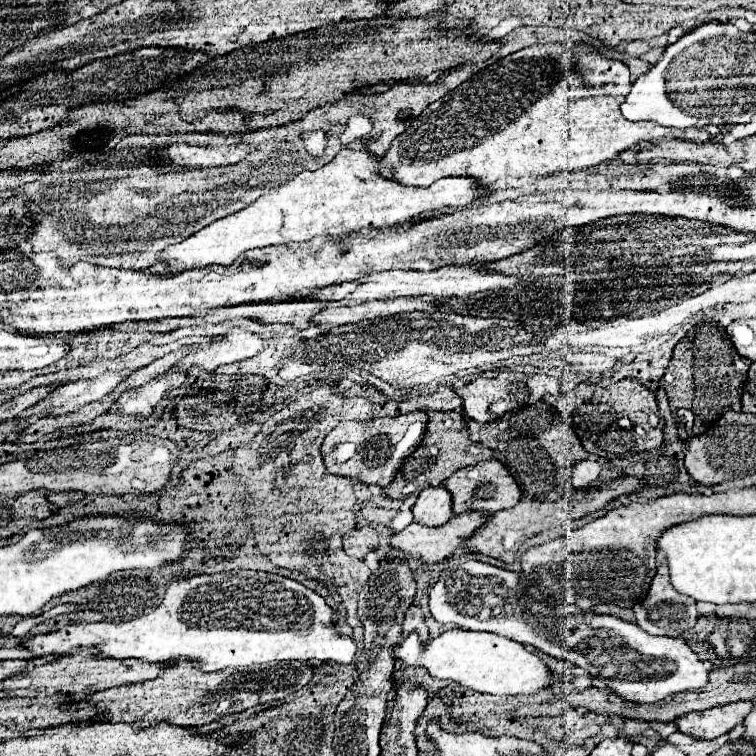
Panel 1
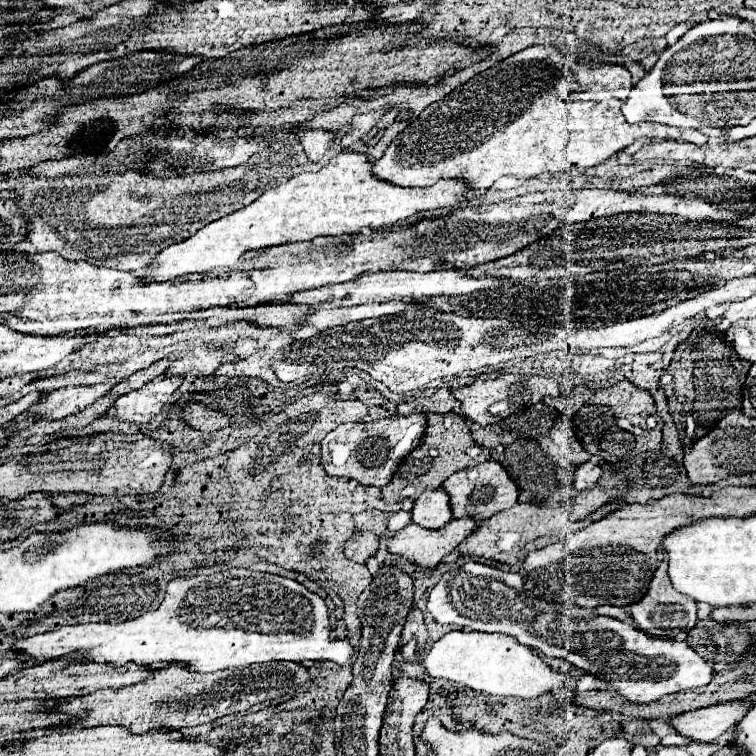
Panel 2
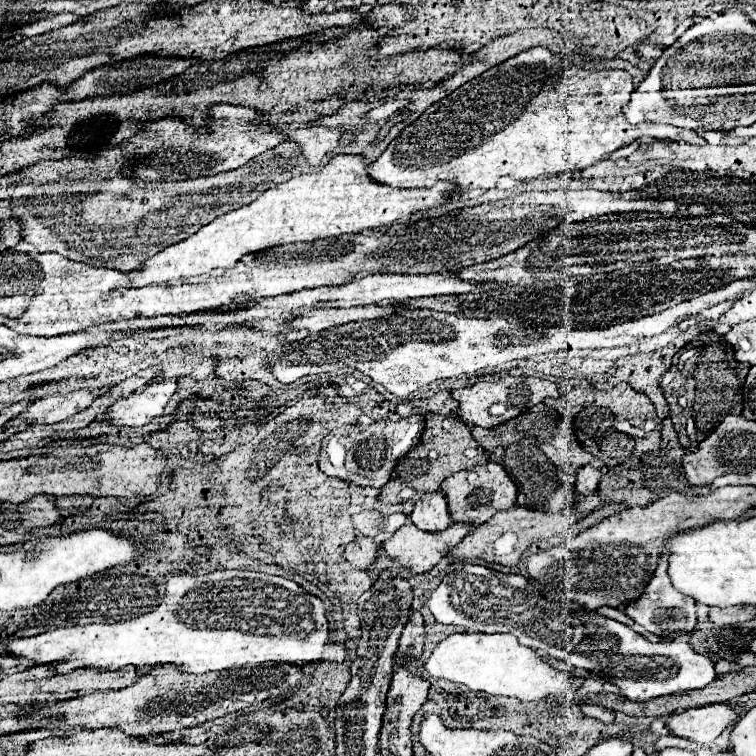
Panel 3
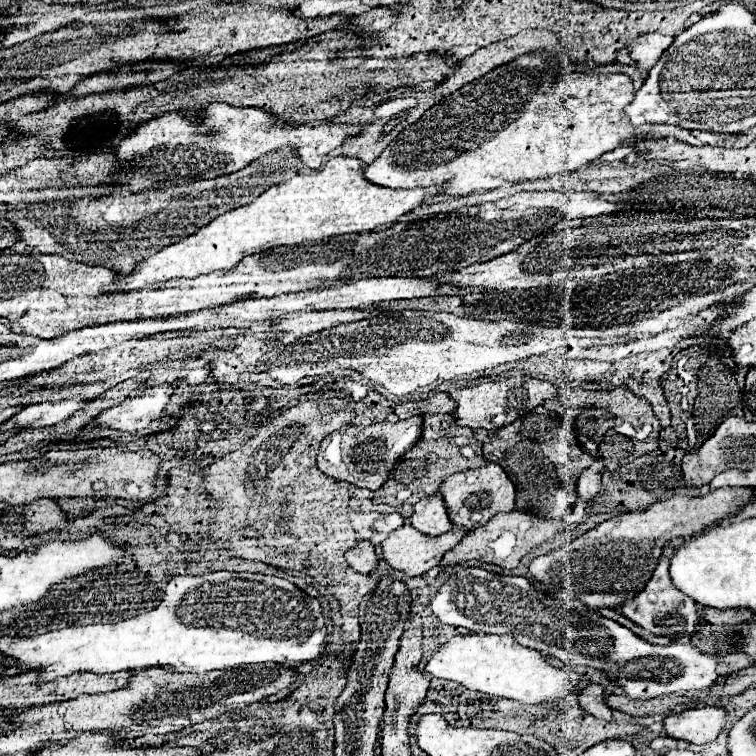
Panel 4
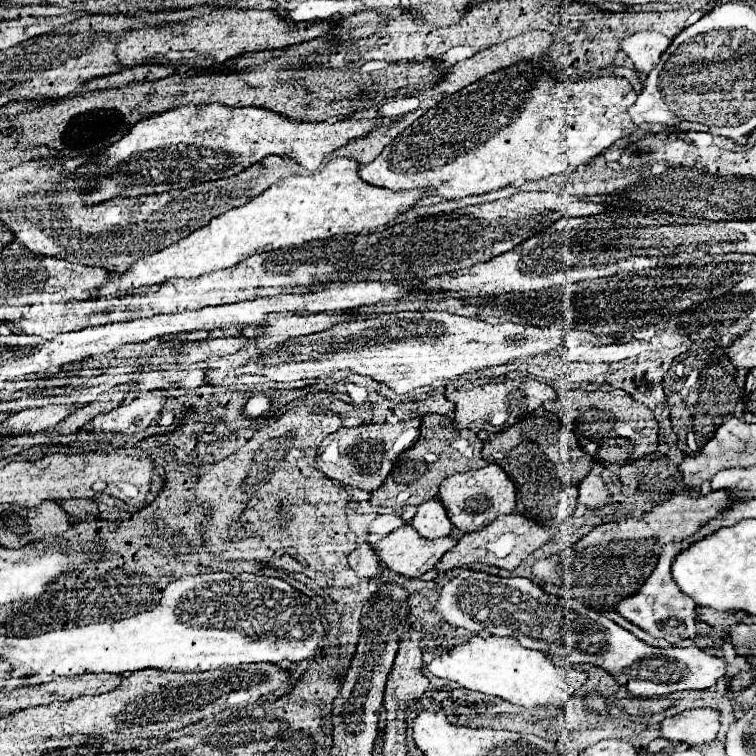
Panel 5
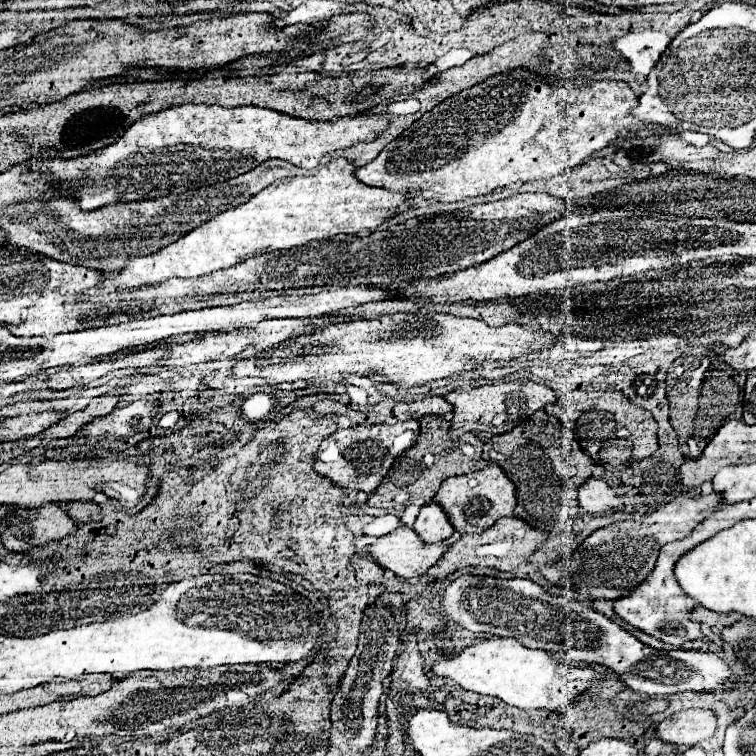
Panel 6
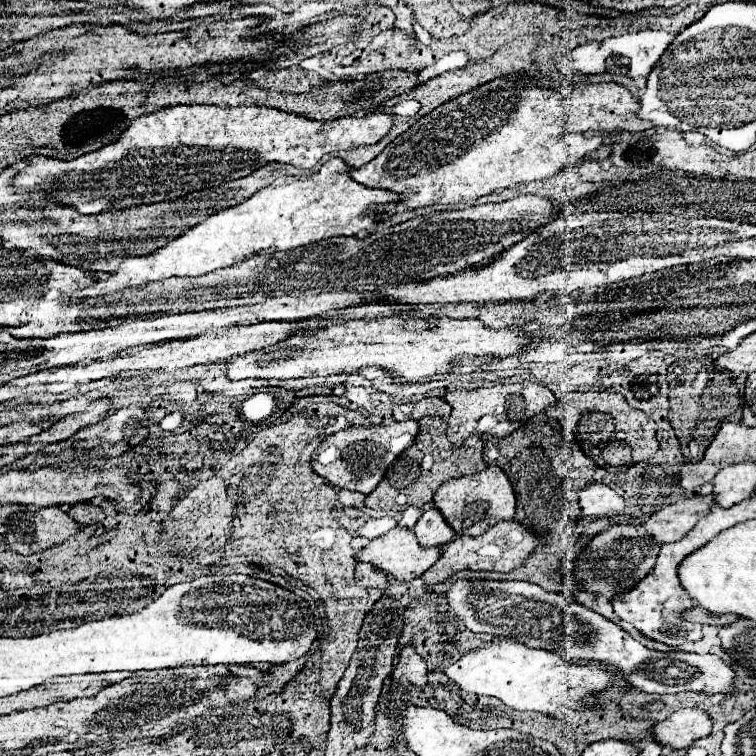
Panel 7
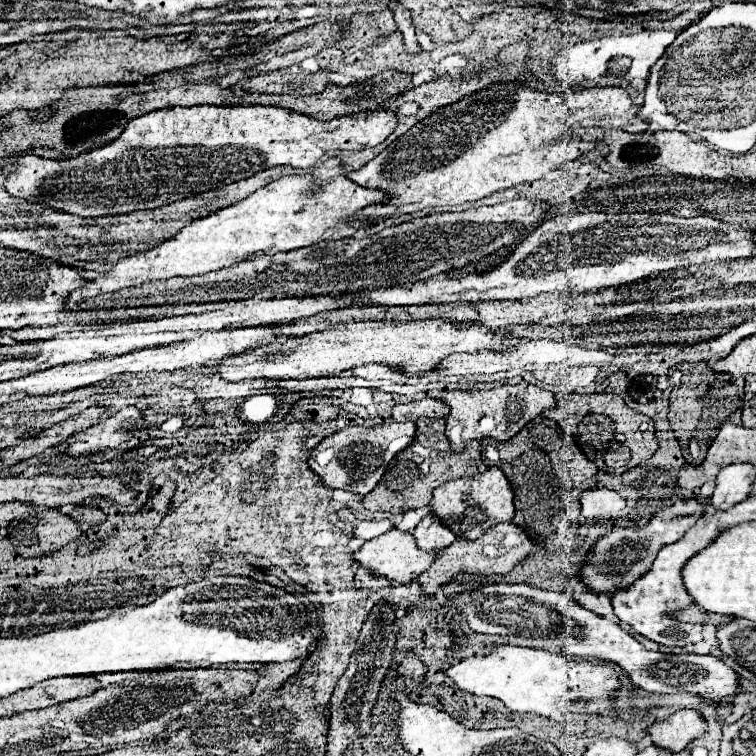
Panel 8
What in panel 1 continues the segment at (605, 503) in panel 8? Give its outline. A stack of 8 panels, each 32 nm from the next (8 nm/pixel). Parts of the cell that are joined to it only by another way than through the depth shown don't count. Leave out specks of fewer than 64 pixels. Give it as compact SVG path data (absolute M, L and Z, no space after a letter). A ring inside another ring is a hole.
M590 456L590 458L586 458L586 460L580 460L580 462L576 462L572 468L570 468L570 472L572 472L572 486L574 488L586 488L586 486L590 486L596 478L598 478L598 474L600 474L600 464L596 462L596 458L594 456Z

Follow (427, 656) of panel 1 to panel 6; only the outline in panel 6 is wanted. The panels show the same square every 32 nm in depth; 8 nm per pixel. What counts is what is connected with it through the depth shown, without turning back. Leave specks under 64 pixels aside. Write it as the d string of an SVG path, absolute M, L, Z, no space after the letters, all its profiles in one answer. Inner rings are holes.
M496 636L486 640L474 640L474 644L466 646L462 652L434 662L430 670L436 676L444 676L458 682L464 690L496 696L510 706L518 706L524 710L548 708L560 712L564 712L566 706L572 706L574 698L584 688L588 688L592 680L602 678L592 668L566 666L544 650L530 650L524 648L516 638Z

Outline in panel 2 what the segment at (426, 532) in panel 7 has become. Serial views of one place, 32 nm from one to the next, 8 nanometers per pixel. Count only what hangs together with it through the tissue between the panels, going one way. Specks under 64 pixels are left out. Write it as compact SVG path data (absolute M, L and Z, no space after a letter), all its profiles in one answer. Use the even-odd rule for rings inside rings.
M444 488L424 490L414 502L412 520L422 528L442 528L448 524L452 520L452 510L450 496L444 492Z

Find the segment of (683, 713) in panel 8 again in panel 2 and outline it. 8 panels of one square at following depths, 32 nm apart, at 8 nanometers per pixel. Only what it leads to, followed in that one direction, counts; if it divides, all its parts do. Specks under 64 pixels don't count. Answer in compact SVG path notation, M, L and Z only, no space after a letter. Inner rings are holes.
M748 700L740 702L728 702L714 708L700 708L692 712L684 712L680 716L674 716L670 724L680 732L682 736L688 736L696 742L714 742L718 736L722 736L726 730L732 730L752 704Z

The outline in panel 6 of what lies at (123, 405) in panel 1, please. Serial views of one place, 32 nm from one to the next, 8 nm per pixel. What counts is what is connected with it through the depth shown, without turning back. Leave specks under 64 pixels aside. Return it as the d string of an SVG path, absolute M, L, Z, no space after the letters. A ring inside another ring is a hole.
M156 396L140 398L128 406L114 408L110 414L92 420L84 428L80 428L76 436L94 436L94 438L98 436L110 436L110 438L134 436L136 432L144 432L150 428L150 422L154 420L156 416L154 412L158 406L160 404Z

